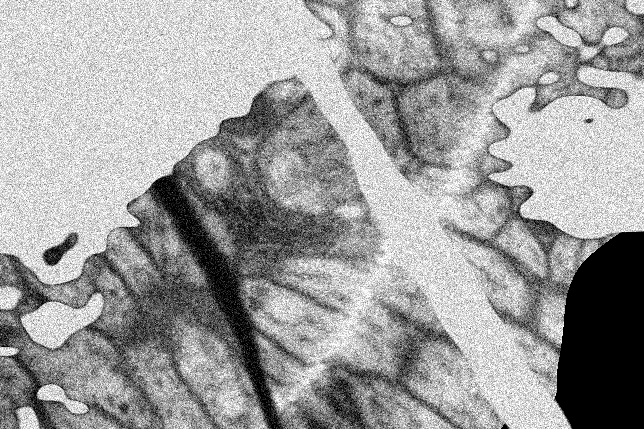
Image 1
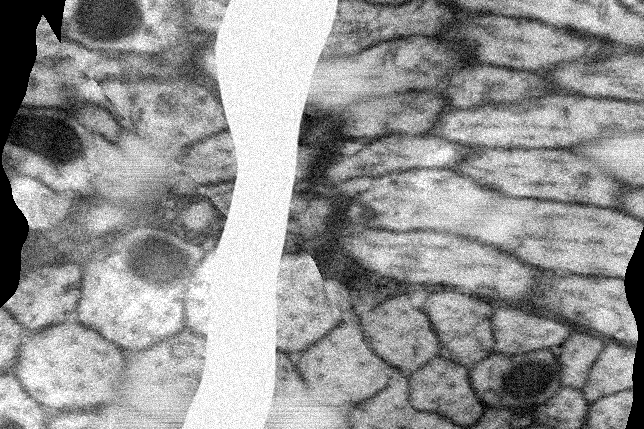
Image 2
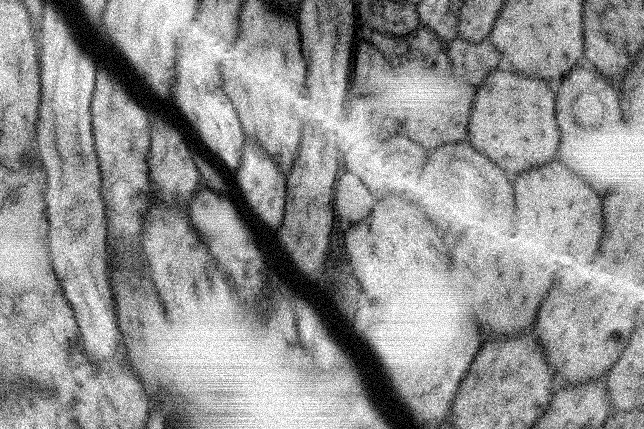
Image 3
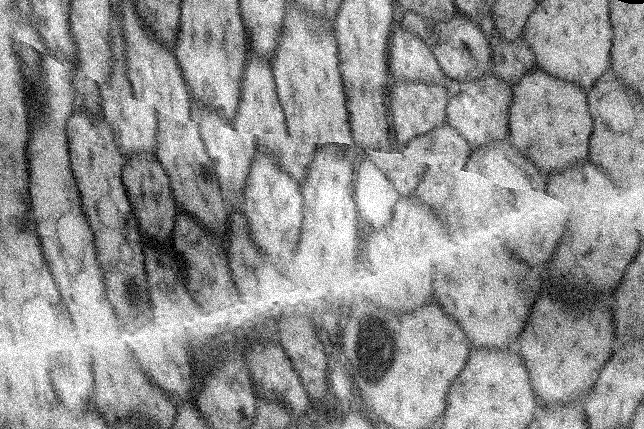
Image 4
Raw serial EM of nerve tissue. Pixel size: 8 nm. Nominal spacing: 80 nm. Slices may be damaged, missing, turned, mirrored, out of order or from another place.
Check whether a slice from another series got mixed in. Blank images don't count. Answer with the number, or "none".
none

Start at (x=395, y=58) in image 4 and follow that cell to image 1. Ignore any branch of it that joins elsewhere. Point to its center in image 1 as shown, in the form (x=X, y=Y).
(x=514, y=240)

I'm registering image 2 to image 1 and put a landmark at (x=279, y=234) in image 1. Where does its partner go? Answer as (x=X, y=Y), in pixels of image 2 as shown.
(x=351, y=266)

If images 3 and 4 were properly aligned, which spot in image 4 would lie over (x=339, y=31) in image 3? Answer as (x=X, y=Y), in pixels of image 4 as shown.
(x=374, y=8)

